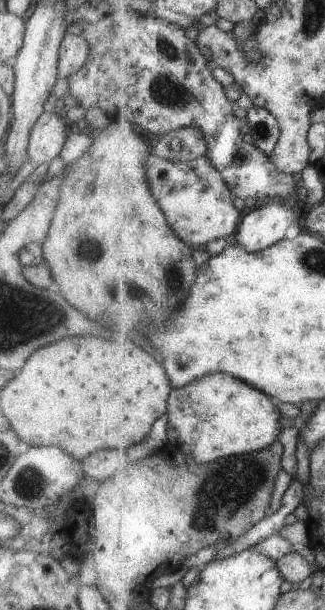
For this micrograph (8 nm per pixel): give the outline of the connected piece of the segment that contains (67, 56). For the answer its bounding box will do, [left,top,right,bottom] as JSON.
[57,33,88,78]

